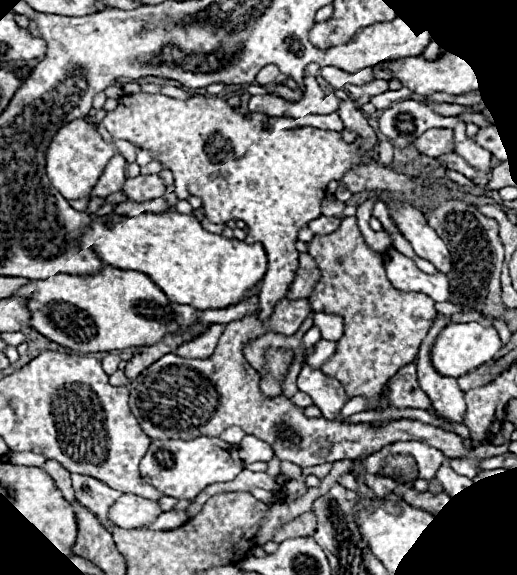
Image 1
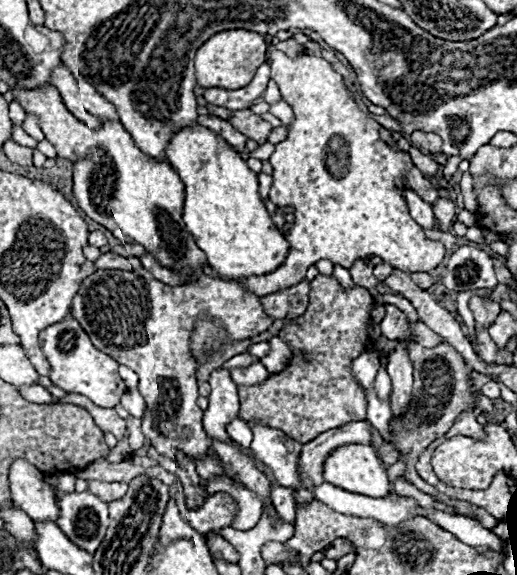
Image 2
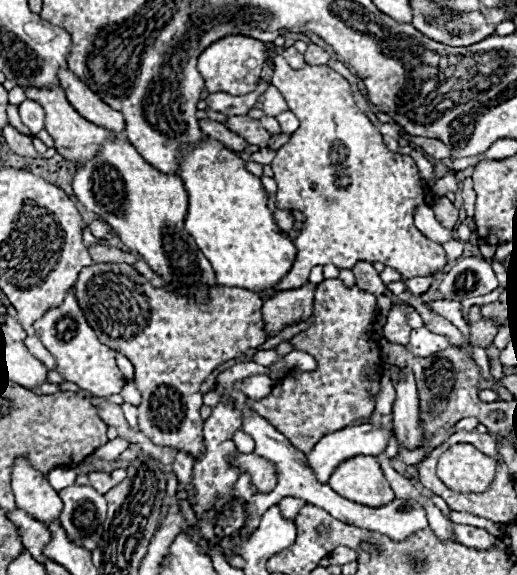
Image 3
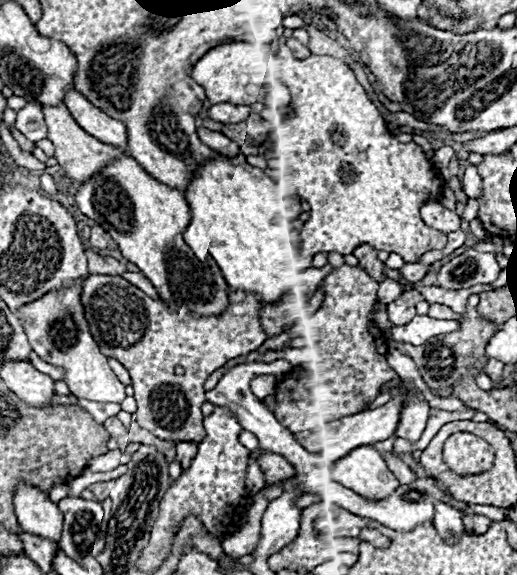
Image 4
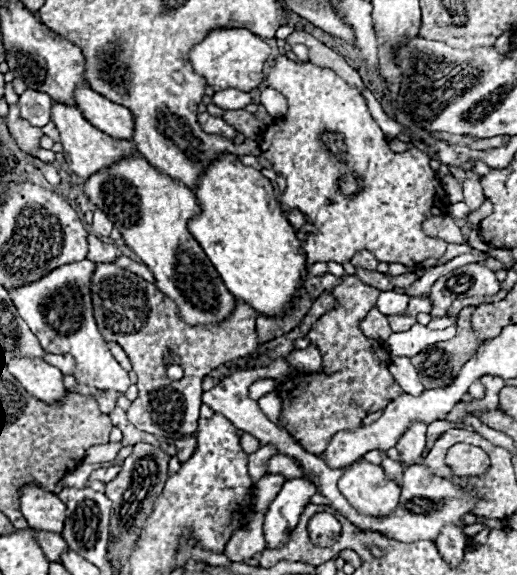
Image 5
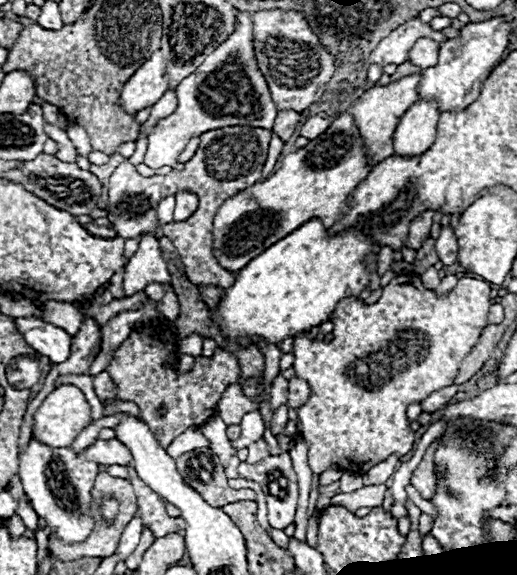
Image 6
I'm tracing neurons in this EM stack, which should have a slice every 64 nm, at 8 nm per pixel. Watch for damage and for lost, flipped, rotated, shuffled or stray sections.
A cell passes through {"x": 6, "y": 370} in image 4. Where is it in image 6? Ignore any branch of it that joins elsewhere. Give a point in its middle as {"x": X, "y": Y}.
{"x": 148, "y": 83}

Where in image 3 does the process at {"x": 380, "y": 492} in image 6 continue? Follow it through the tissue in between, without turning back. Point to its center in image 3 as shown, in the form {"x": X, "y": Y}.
{"x": 469, "y": 194}

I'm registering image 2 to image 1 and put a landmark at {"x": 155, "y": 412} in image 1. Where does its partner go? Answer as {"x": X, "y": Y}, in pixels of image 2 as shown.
{"x": 93, "y": 306}

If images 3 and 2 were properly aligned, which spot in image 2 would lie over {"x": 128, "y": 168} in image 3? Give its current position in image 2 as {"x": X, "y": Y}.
{"x": 126, "y": 160}

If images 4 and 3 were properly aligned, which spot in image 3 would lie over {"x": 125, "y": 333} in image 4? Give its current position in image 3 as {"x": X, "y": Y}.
{"x": 127, "y": 322}

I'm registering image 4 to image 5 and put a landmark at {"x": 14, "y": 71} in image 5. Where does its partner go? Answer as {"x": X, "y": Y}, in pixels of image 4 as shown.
{"x": 12, "y": 82}

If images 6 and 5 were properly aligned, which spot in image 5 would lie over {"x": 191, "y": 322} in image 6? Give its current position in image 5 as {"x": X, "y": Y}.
{"x": 288, "y": 358}

